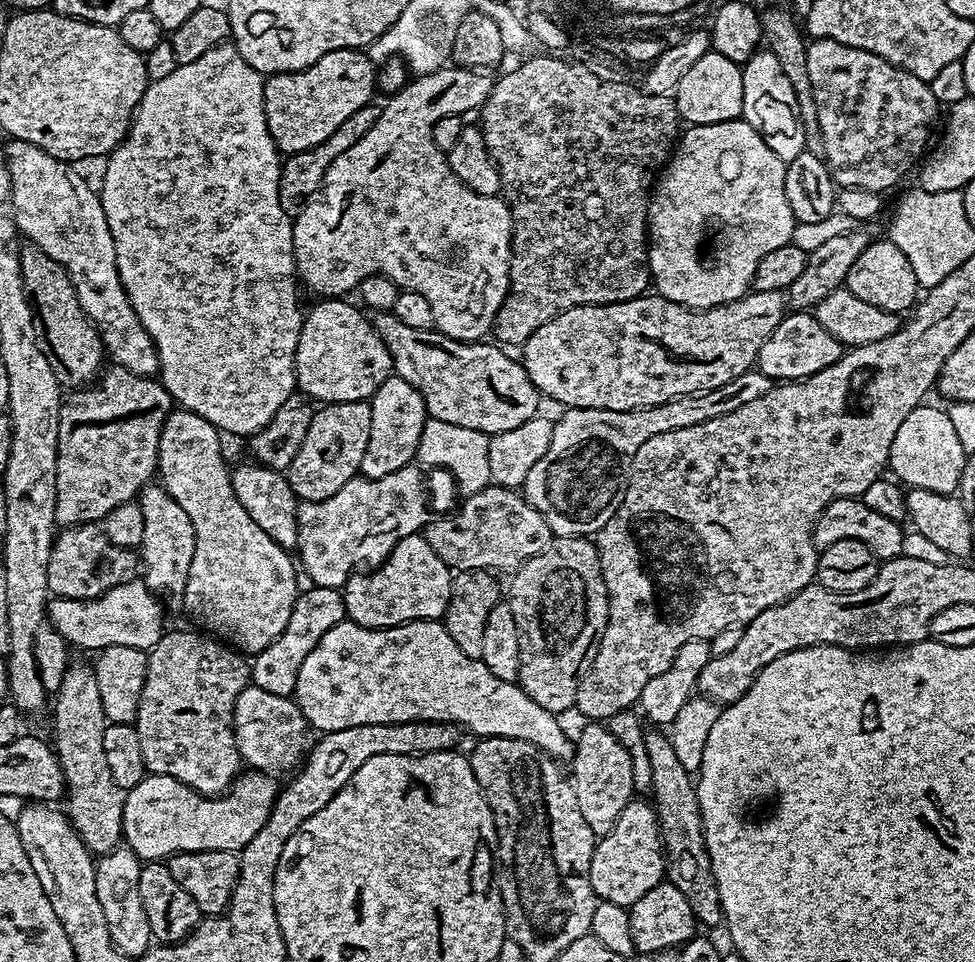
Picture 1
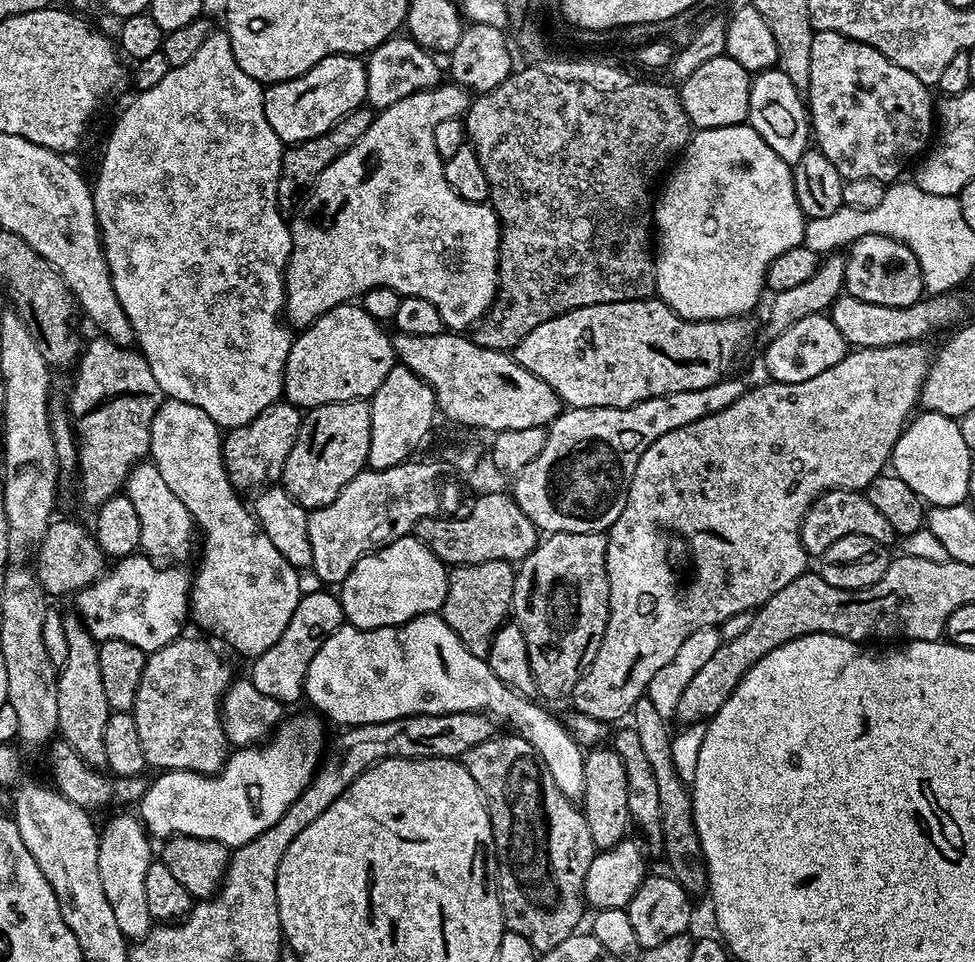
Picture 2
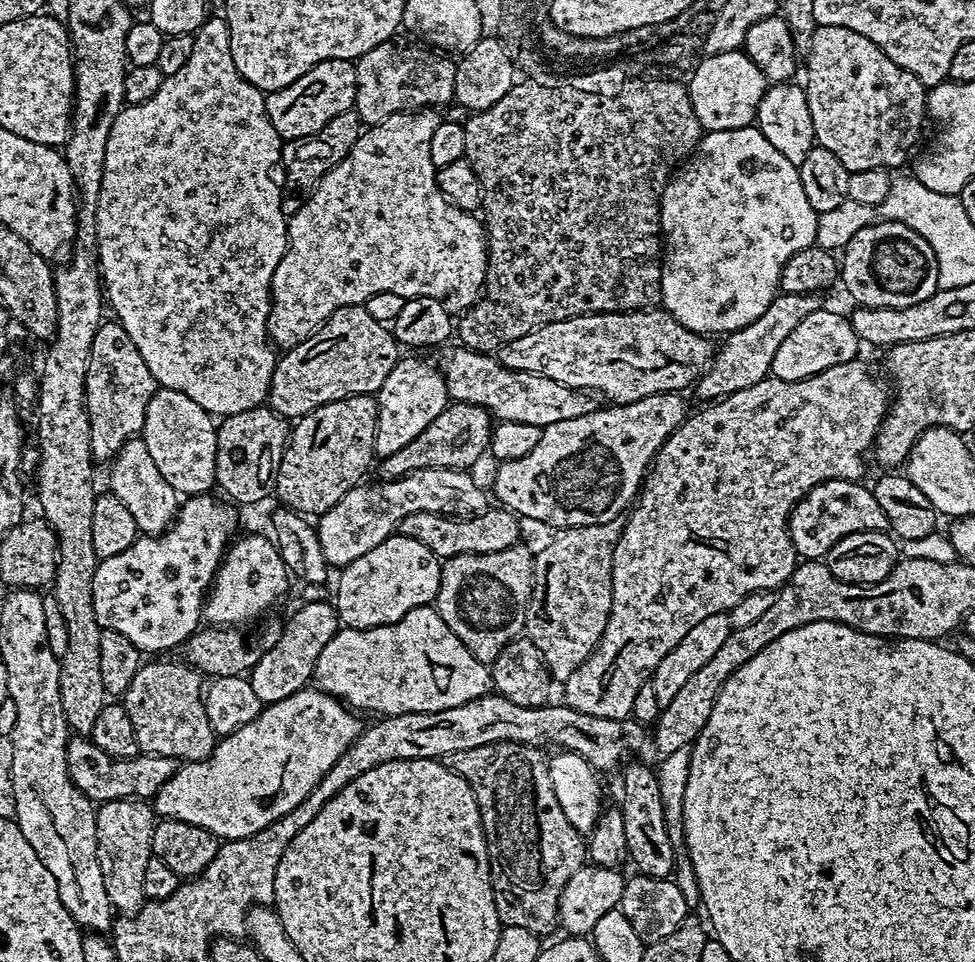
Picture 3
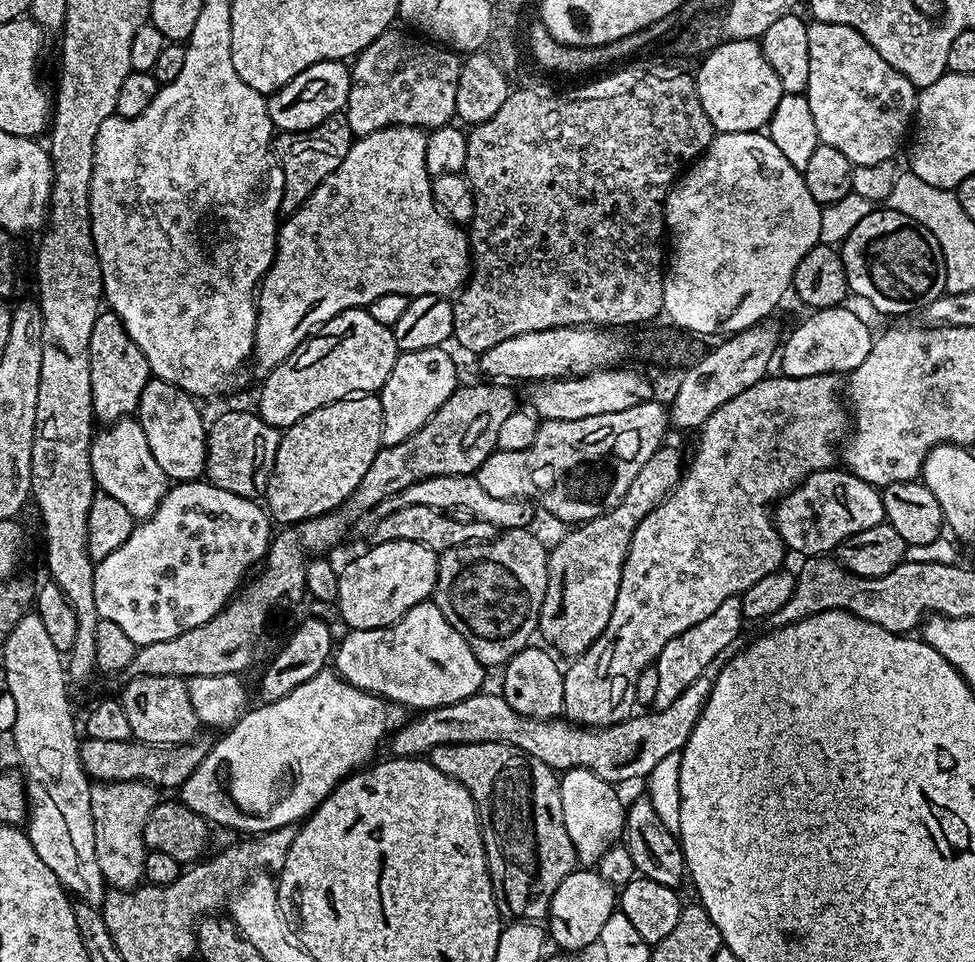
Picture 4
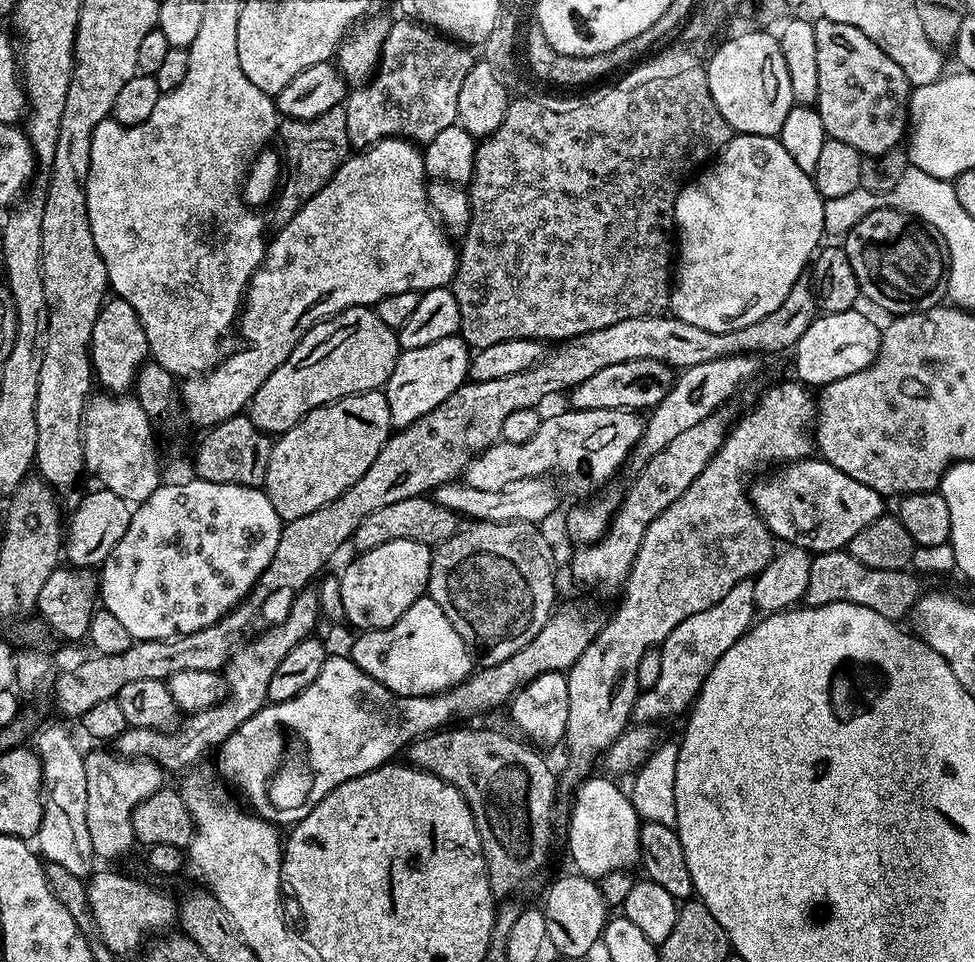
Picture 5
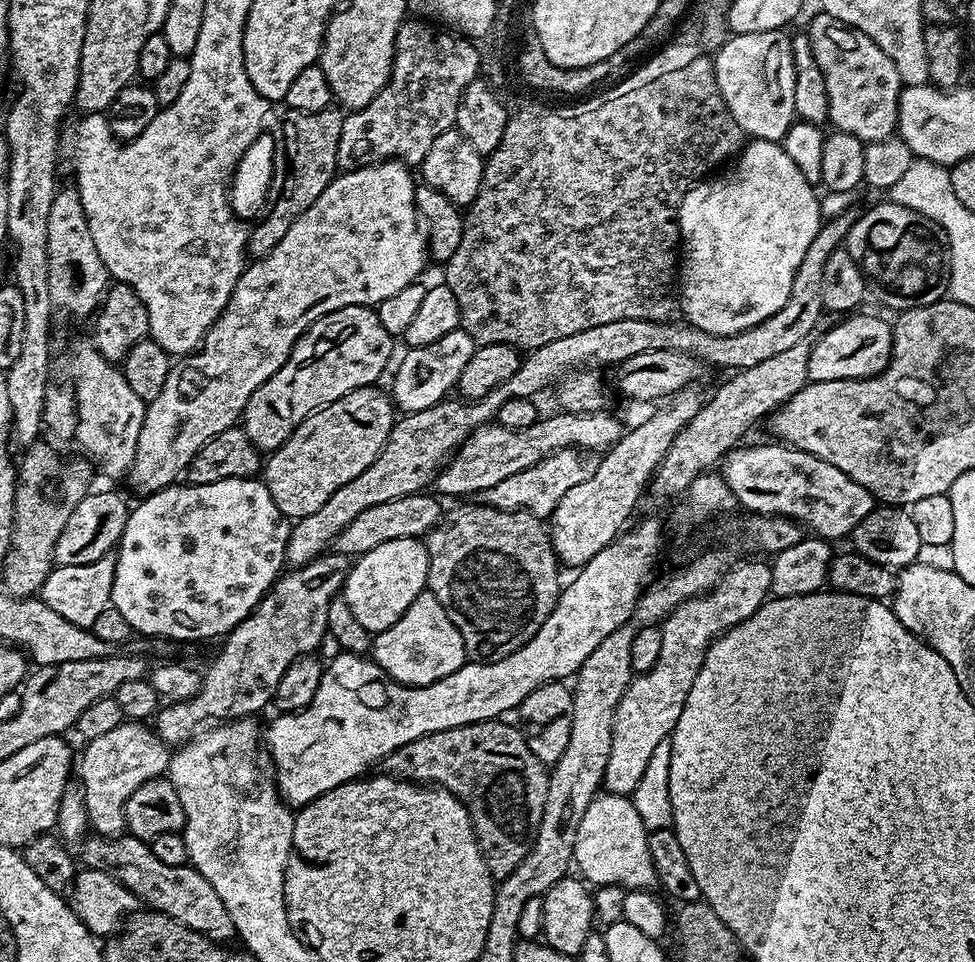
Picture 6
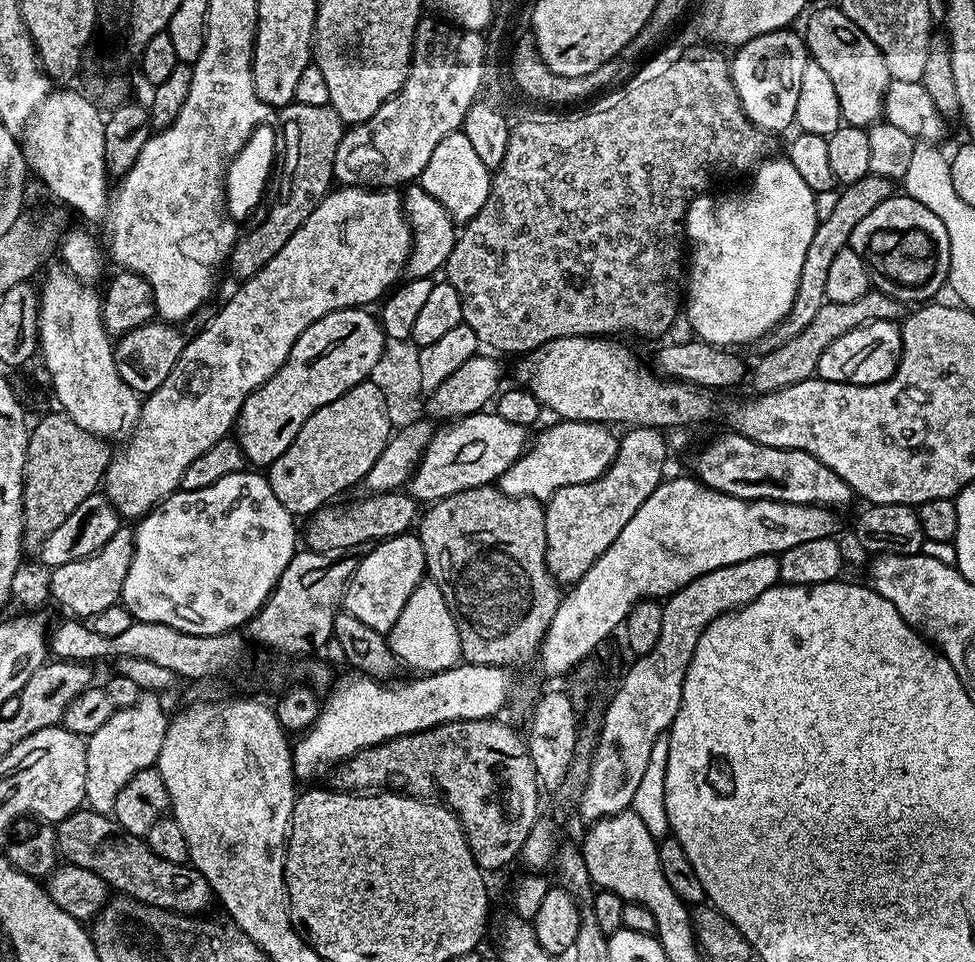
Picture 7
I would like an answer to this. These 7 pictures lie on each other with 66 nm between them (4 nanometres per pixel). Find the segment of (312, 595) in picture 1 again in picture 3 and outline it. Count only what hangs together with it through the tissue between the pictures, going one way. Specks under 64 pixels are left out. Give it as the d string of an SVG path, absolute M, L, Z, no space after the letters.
M312 600L302 605L289 620L283 621L283 626L278 642L265 648L262 658L258 658L248 676L250 686L254 686L254 694L258 694L264 706L282 702L282 698L290 698L290 694L309 687L316 675L318 656L322 650L326 650L326 642L330 642L330 638L334 638L334 634L342 627L335 607L324 600Z

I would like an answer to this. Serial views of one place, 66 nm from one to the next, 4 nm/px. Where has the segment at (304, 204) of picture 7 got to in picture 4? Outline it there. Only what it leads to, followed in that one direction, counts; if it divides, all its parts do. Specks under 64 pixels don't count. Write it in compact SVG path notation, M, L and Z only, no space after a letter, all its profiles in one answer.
M342 114L326 118L326 122L305 132L277 135L274 140L274 156L280 159L280 168L284 171L284 193L278 203L279 211L284 214L297 212L310 198L310 194L314 194L316 187L327 176L334 174L338 166L342 166L342 158L346 158L353 139L350 122Z

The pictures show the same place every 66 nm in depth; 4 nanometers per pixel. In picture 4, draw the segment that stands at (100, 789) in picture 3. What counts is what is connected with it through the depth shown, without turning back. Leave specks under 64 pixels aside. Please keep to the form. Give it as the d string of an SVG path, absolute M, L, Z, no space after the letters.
M197 735L188 744L141 744L135 739L122 742L102 742L102 738L87 738L80 741L80 761L84 772L96 782L110 780L144 780L156 785L157 789L172 788L179 790L184 783L198 770L206 753L212 749L213 737Z

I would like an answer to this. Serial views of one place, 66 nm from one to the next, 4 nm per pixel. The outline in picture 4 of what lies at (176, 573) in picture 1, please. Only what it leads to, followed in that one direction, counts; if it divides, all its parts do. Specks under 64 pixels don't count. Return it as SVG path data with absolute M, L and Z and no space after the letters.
M136 418L116 420L101 427L93 435L90 466L97 489L122 502L136 522L152 516L154 510L158 510L170 487L168 476L162 470L162 466L158 466L154 450L150 450L150 442L146 442L146 434Z

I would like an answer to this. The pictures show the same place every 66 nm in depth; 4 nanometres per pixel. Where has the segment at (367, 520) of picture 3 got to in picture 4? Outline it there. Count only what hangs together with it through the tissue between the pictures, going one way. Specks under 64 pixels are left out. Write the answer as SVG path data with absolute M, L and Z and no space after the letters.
M475 475L471 476L435 476L434 478L422 478L414 482L414 486L406 486L393 496L381 502L374 512L377 517L386 514L394 514L394 510L402 510L402 506L430 506L439 508L442 512L449 514L463 514L465 517L482 522L490 522L498 530L510 528L528 528L532 520L533 505L522 499L507 500L506 498L494 498L482 490Z

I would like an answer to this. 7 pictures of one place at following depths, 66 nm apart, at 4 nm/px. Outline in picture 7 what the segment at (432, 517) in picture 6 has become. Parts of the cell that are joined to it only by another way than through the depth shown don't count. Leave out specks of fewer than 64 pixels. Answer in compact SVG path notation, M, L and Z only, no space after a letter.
M404 490L364 494L361 500L352 500L344 505L336 502L313 512L307 517L305 524L308 525L305 528L303 525L302 540L308 543L305 545L313 552L336 554L341 550L355 549L360 546L356 544L364 544L367 540L379 542L392 536L405 535L411 529L408 527L417 523L421 512L421 505Z

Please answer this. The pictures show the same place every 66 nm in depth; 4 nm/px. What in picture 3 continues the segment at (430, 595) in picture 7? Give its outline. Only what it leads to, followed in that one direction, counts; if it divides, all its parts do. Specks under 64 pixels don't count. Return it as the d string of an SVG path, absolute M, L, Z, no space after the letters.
M432 606L410 610L410 614L386 626L341 627L318 656L314 680L321 691L331 693L349 708L377 712L380 718L450 710L450 706L489 695L493 687L489 665L466 650Z

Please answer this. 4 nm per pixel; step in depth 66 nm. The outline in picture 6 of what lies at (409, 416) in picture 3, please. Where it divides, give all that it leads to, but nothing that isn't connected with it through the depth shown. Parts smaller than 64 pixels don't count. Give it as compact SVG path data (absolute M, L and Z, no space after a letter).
M458 327L450 334L445 334L443 338L438 338L438 342L430 342L430 346L408 348L396 368L396 377L392 380L392 388L390 387L395 407L401 413L407 414L426 410L439 400L445 399L451 393L448 391L451 388L453 391L457 387L462 369L465 368L466 362L470 362L477 347L470 334L466 334L463 328Z

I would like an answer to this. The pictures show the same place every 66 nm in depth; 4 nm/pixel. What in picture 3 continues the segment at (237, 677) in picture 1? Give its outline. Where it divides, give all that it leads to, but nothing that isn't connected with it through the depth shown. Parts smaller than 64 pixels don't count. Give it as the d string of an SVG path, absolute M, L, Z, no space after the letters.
M152 658L141 663L134 682L125 690L122 703L130 722L134 722L134 734L138 734L141 753L153 756L169 756L178 762L207 760L216 748L218 737L206 718L204 705L205 681L201 673L183 659Z

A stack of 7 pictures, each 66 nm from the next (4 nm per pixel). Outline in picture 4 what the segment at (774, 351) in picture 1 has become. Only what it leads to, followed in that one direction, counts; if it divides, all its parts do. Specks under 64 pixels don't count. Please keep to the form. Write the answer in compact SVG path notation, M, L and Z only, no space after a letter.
M837 306L835 308L817 308L808 316L792 333L783 341L778 352L779 371L786 376L792 376L795 380L818 374L847 374L853 372L862 362L866 362L866 354L870 354L874 332L868 329L868 324L856 312L851 312L848 306Z

